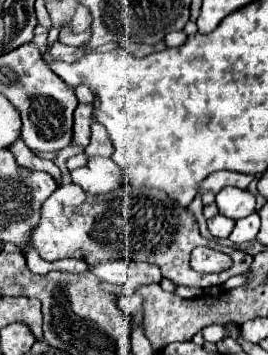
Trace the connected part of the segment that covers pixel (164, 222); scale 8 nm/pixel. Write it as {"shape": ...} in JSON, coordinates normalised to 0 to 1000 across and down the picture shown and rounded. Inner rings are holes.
{"shape":[[[276,515],[224,521],[194,555],[157,577],[149,634],[112,662],[127,701],[164,735],[216,735],[246,724],[306,730],[336,752],[403,730],[478,730],[478,735],[545,735],[590,746],[604,775],[649,803],[769,814],[791,803],[836,803],[858,780],[903,775],[925,763],[940,724],[866,696],[806,690],[761,673],[739,651],[739,628],[694,583],[664,583],[612,549],[612,538],[478,538],[448,521],[418,549],[321,549]],[[739,690],[784,690],[828,701],[866,724],[873,746],[813,775],[754,775],[709,758],[709,713]]]}

